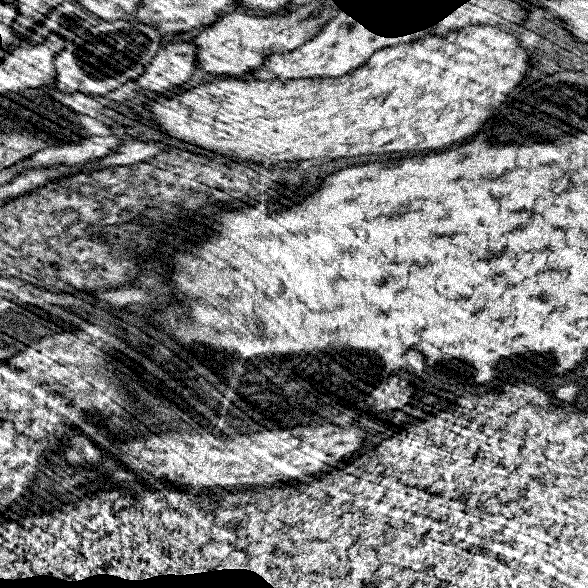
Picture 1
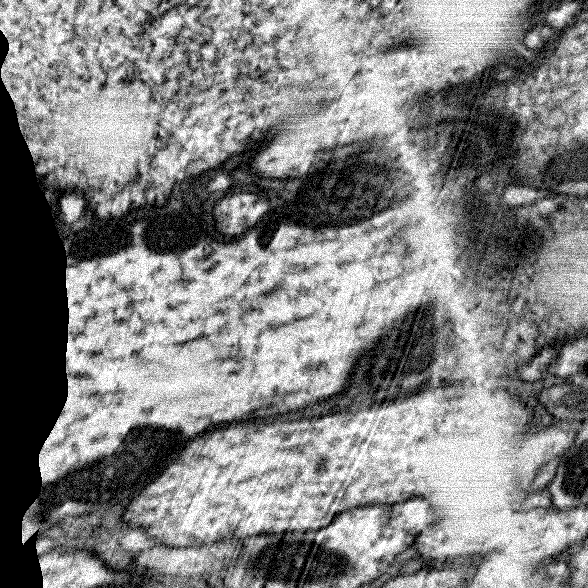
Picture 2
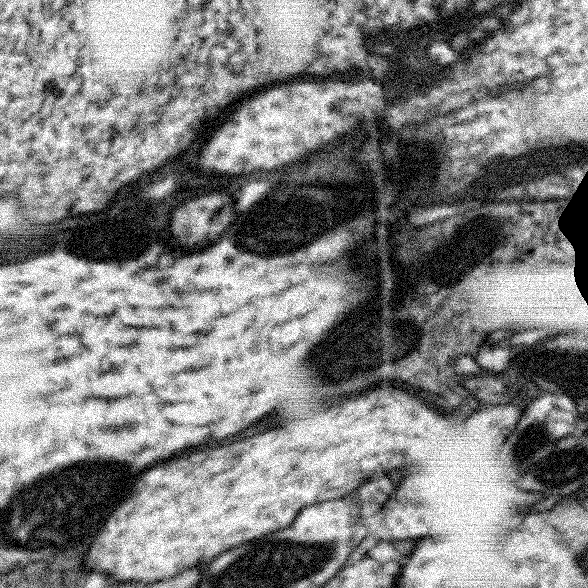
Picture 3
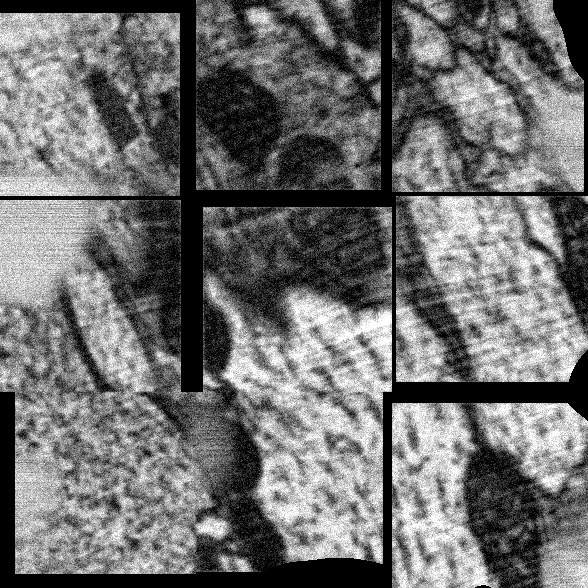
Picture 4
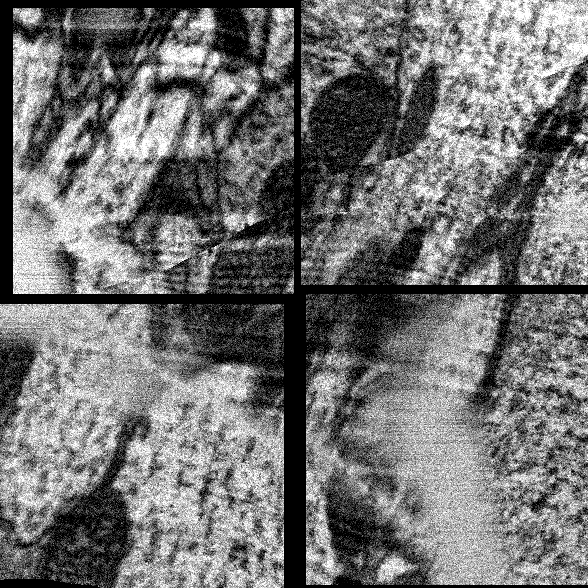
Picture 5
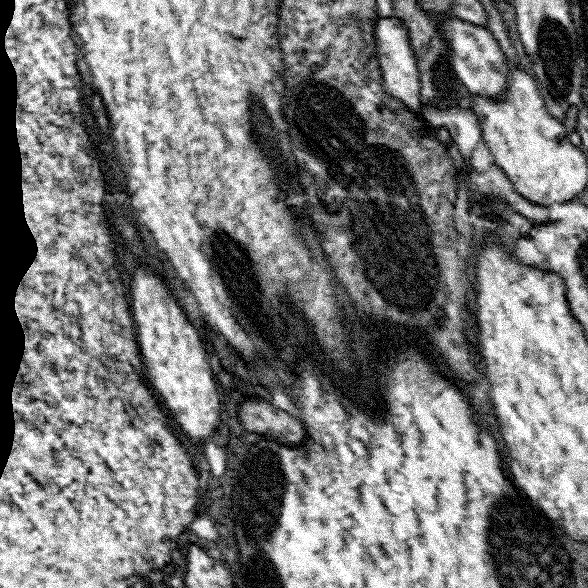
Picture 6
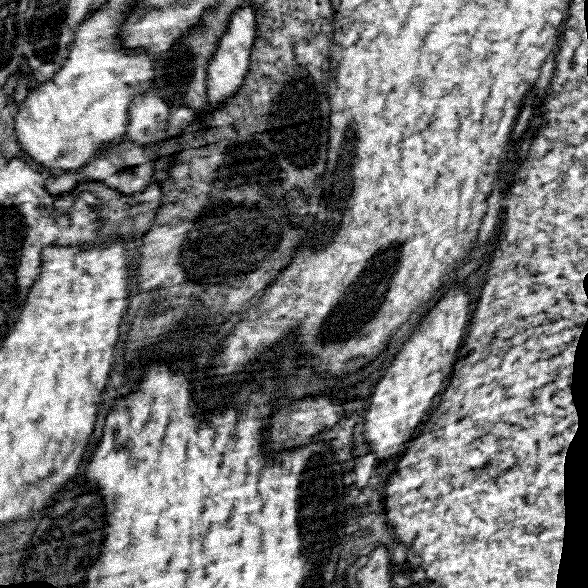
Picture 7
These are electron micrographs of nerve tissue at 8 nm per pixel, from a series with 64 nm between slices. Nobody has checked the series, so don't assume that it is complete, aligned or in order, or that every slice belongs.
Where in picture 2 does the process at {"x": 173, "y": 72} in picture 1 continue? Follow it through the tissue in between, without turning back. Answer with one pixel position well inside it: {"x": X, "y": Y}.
{"x": 537, "y": 459}

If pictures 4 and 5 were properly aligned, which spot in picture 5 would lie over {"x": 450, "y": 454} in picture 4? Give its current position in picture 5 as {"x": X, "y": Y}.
{"x": 147, "y": 476}

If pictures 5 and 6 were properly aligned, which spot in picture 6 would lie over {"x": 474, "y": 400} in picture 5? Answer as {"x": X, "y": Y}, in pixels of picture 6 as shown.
{"x": 157, "y": 385}

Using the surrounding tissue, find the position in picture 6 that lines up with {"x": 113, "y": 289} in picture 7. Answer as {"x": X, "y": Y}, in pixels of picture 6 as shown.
{"x": 497, "y": 325}

